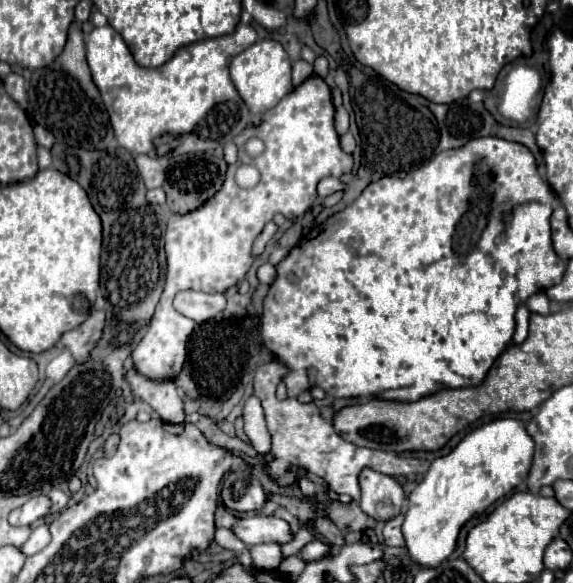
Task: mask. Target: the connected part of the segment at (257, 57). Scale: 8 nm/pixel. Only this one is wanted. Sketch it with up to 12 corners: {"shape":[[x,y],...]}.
{"shape":[[277,41],[233,57],[233,85],[263,115],[293,89],[291,59]]}

